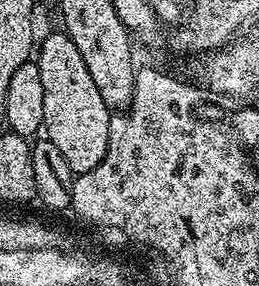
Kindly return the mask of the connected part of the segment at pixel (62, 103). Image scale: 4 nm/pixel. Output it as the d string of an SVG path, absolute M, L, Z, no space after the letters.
M57 29L42 43L40 40L35 62L43 77L44 134L58 147L59 153L63 153L74 176L95 169L107 153L111 109L103 97L99 97L99 89L95 89L95 81L91 81L91 73L87 73L87 65L83 65L83 57L79 57L75 41L71 41L64 30Z

